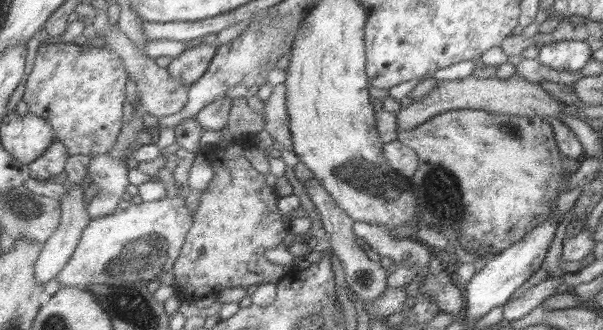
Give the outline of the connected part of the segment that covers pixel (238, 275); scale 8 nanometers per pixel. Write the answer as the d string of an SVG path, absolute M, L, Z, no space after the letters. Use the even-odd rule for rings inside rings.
M248 96L245 98L236 98L236 99L234 99L234 106L232 106L232 111L231 111L231 115L229 118L228 126L223 130L223 132L221 133L221 136L219 137L219 140L215 144L216 151L214 151L214 153L216 153L216 155L212 155L212 159L208 159L208 154L206 154L208 162L210 162L210 164L212 165L214 174L213 174L212 180L208 184L208 187L205 190L203 190L200 207L196 210L194 225L192 226L192 228L190 228L185 246L182 248L182 251L181 251L181 256L178 258L178 261L175 263L175 269L173 270L173 272L175 273L176 283L178 283L178 286L180 289L180 293L182 293L182 295L184 295L184 299L186 299L186 300L194 302L195 300L200 299L200 297L206 297L209 295L216 296L217 294L220 293L220 291L222 291L223 289L226 289L226 287L227 288L230 288L230 287L247 288L247 287L250 287L250 285L277 283L282 278L285 278L285 276L287 274L289 274L293 269L295 269L295 267L292 263L288 264L288 265L274 265L274 263L270 263L270 261L268 261L266 258L264 258L264 255L266 255L266 251L268 251L268 249L276 249L276 247L278 247L278 245L280 245L280 243L283 243L284 237L286 237L286 233L289 232L288 227L286 227L286 225L284 225L284 215L282 215L282 212L280 211L280 208L279 208L279 198L280 197L276 194L273 187L270 187L270 185L268 185L268 183L266 183L265 174L260 173L260 171L256 171L256 169L254 169L254 167L250 167L250 163L248 163L248 161L232 161L232 155L234 155L234 147L238 147L238 145L240 145L240 149L244 149L244 151L246 151L246 149L248 149L248 147L254 146L254 145L250 145L251 138L253 136L255 136L256 133L260 133L260 131L266 130L266 125L267 125L267 119L265 118L264 110L263 110L263 112L256 112L256 110L254 110L254 108L252 108L252 106L250 106L250 103L248 103ZM232 163L236 163L236 165L240 165L240 163L242 163L242 165L246 165L246 171L232 171Z

